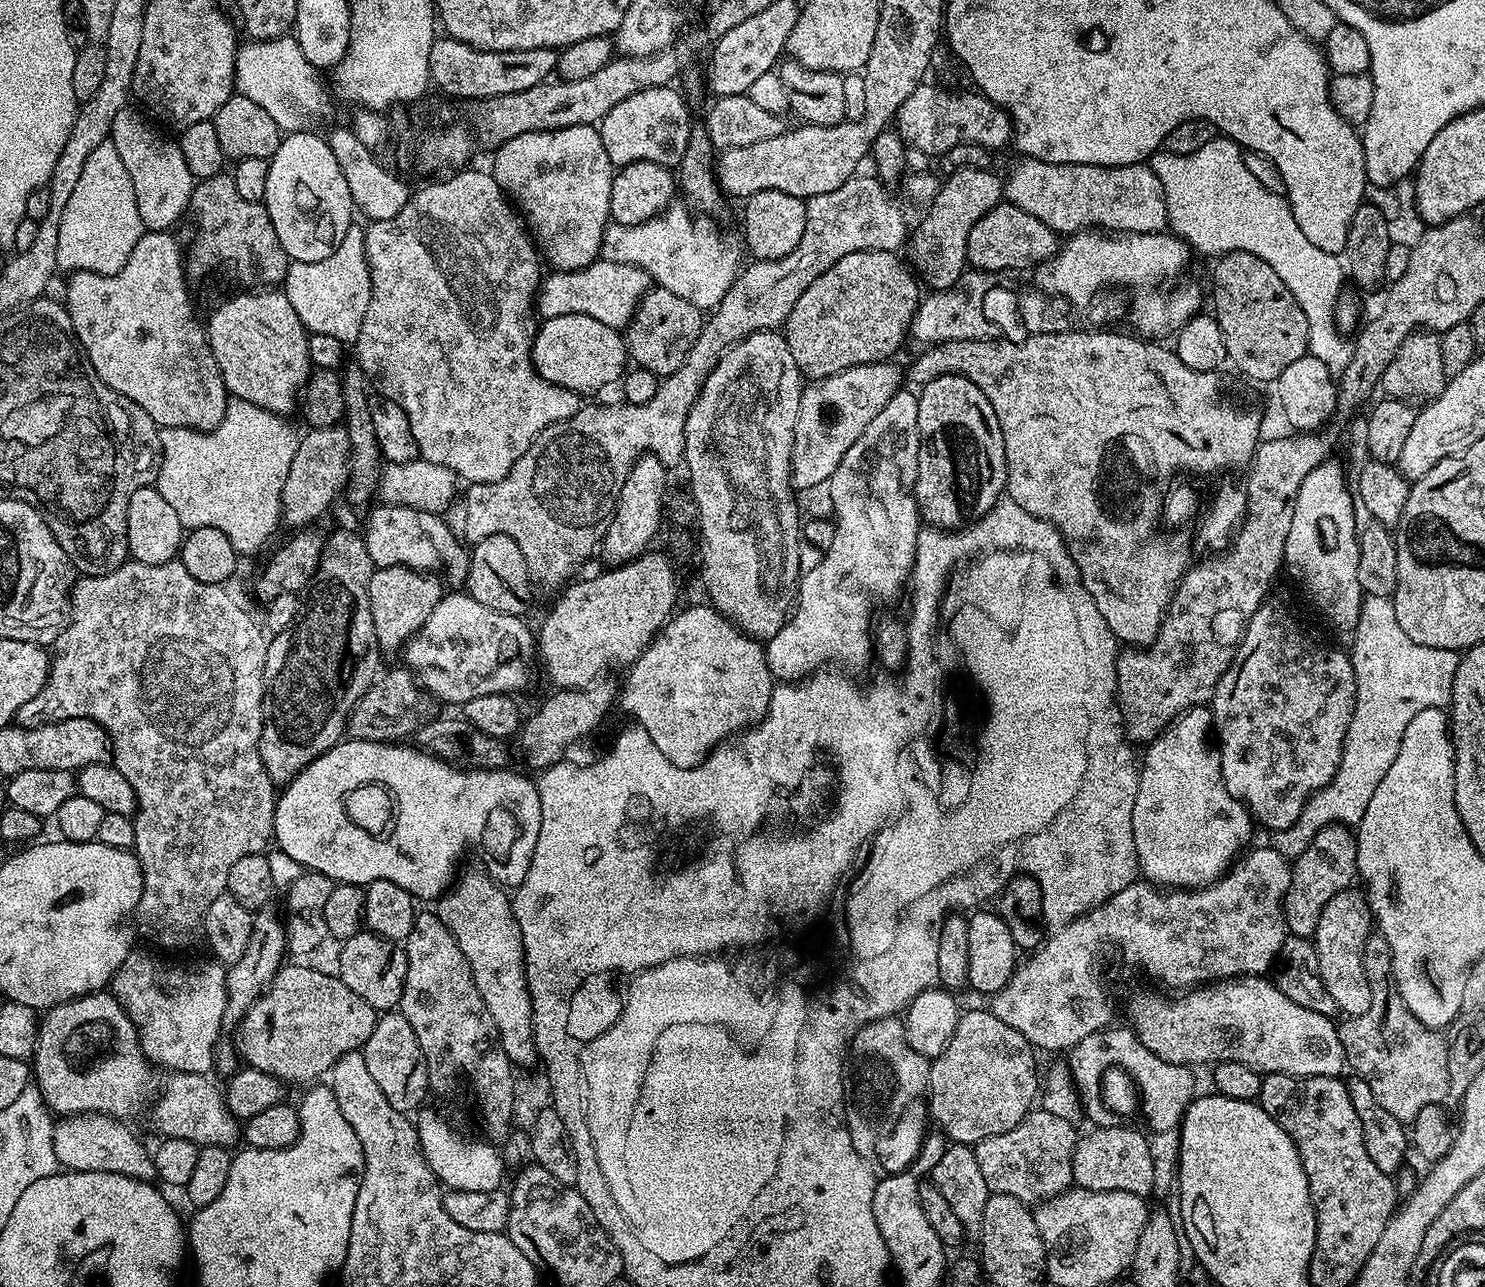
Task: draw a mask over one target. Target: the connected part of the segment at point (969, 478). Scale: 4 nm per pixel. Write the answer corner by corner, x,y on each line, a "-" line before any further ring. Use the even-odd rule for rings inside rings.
965,376
934,378
934,382
919,389
917,402
920,449
914,495
919,515
931,527
959,530
983,519
1005,495
1008,475
1002,426
998,426
998,414
994,414
990,398
986,398
986,394
982,394
982,390
978,390
978,386
974,386
974,382
970,382

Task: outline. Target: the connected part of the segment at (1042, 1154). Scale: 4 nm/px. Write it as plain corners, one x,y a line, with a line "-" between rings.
1033,1110
1014,1130
1006,1130
1006,1134
994,1134
974,1145
978,1158
978,1166
982,1170
982,1178
986,1178
989,1193
1013,1195
1029,1206
1039,1205
1059,1192
1067,1192
1072,1184
1072,1159
1078,1139
1078,1132
1066,1118
1057,1118
1043,1110

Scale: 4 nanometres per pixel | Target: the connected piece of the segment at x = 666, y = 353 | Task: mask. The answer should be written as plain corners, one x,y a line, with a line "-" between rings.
659,286
649,287
636,306
636,313
626,329
626,343
631,363
645,368
661,378
676,372
686,358
690,346
698,338
705,322
701,309
695,308
686,298
670,294
670,290

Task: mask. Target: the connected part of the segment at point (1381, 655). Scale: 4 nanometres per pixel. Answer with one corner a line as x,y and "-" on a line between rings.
1365,595
1360,602
1358,626
1351,633
1352,648
1350,655
1354,666
1354,682
1356,683
1356,701
1354,714
1350,718
1350,726
1346,730
1344,745
1340,750
1340,765
1332,781
1319,788
1308,799
1308,805
1302,810
1298,822
1288,828
1282,828
1271,833
1271,847
1277,848
1284,856
1295,858
1306,850
1317,832
1321,832
1327,824
1343,824
1355,826
1359,824
1362,814
1366,814
1366,806
1370,806
1370,798
1374,790
1378,790
1378,782
1382,782
1386,770
1394,763
1398,754
1398,746
1402,742
1402,734
1406,734
1406,726
1410,718
1418,714
1418,710
1427,708
1447,709
1452,699
1454,674
1460,665
1460,656
1454,650
1442,650
1434,646
1418,646
1406,635
1406,630
1398,626
1398,614
1394,614
1394,606
1387,596

